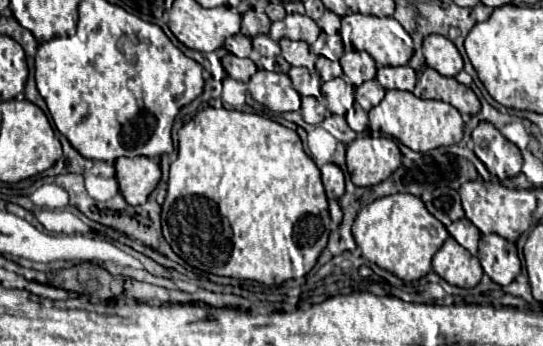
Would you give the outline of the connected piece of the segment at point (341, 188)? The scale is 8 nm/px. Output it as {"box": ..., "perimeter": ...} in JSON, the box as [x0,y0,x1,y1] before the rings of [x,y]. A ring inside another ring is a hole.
{"box":[321,164,345,198],"perimeter":[[[325,164],[321,166],[321,174],[323,174],[323,186],[327,198],[341,198],[345,192],[345,180],[341,168],[337,164]]]}

